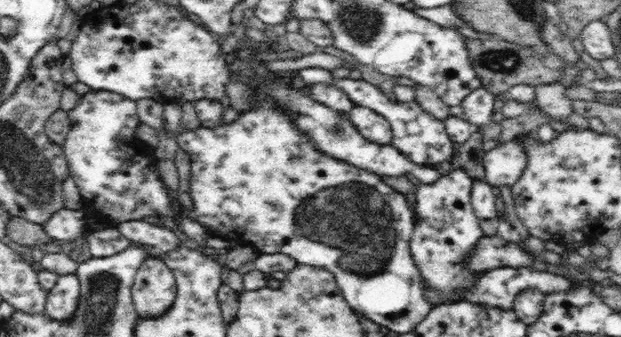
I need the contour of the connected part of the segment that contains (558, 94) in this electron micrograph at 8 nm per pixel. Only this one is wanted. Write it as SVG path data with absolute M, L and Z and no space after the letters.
M559 81L536 85L535 93L538 108L561 122L574 111L572 100L564 95L565 90L565 86L562 86Z

